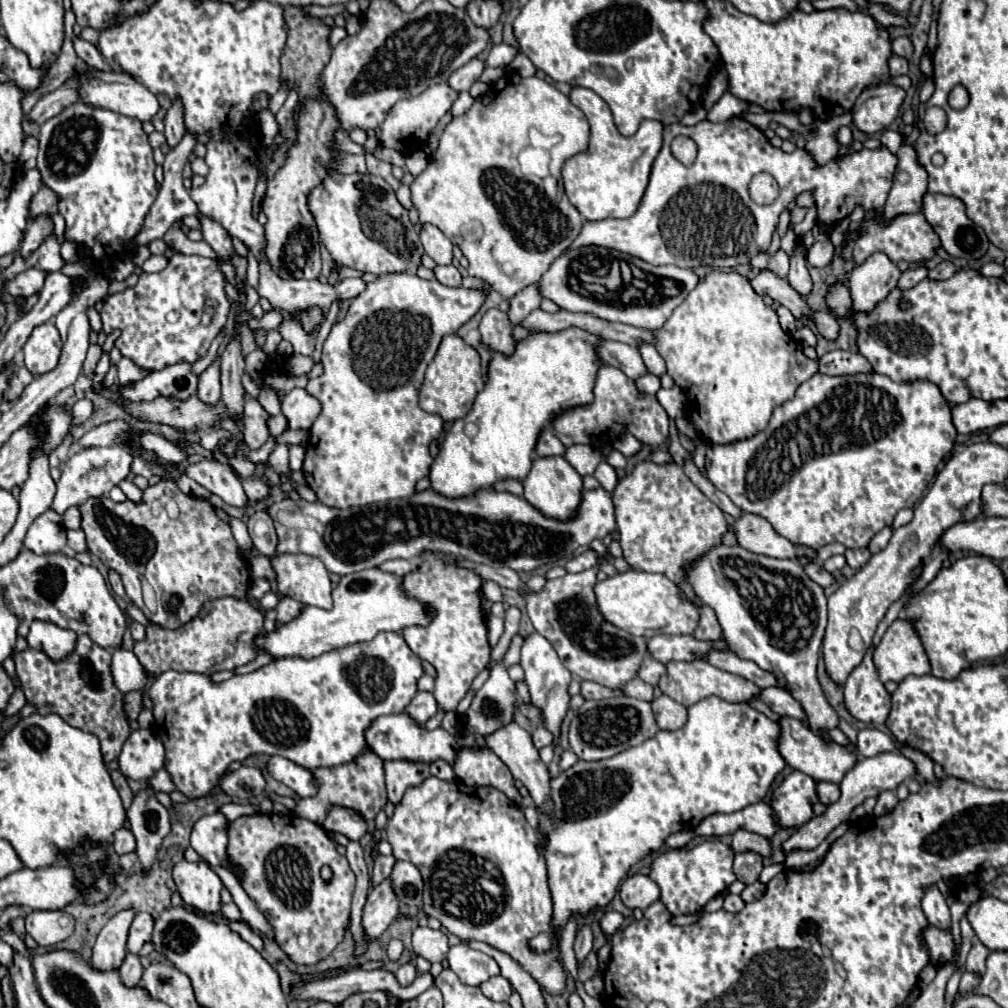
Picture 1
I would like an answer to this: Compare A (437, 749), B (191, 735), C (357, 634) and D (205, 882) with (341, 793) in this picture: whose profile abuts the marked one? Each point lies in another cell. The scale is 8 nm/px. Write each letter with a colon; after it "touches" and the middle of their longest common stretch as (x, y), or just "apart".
A: touches (377, 755)
B: touches (342, 763)
C: apart
D: apart

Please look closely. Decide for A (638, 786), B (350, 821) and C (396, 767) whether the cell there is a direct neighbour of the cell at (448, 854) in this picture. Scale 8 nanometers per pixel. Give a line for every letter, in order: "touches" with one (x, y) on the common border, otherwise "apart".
A: touches (549, 889)
B: apart
C: touches (411, 787)

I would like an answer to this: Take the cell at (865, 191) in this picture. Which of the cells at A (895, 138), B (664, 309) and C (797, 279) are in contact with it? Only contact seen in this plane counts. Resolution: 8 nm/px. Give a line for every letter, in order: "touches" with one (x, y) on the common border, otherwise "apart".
A: touches (888, 148)
B: touches (632, 256)
C: apart

